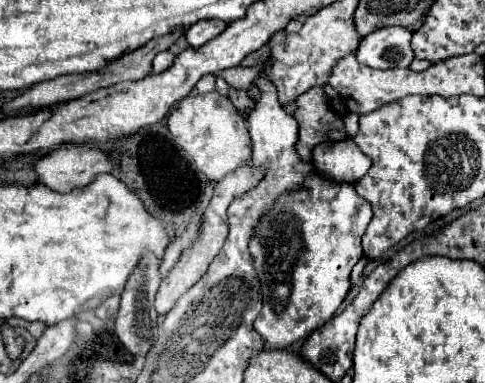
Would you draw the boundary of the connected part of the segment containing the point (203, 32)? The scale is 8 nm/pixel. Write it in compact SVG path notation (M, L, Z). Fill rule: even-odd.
M201 20L201 22L193 24L193 26L185 32L185 38L187 38L189 46L199 48L199 46L203 46L205 42L213 40L215 36L219 36L225 28L227 28L227 24L225 24L223 20Z

